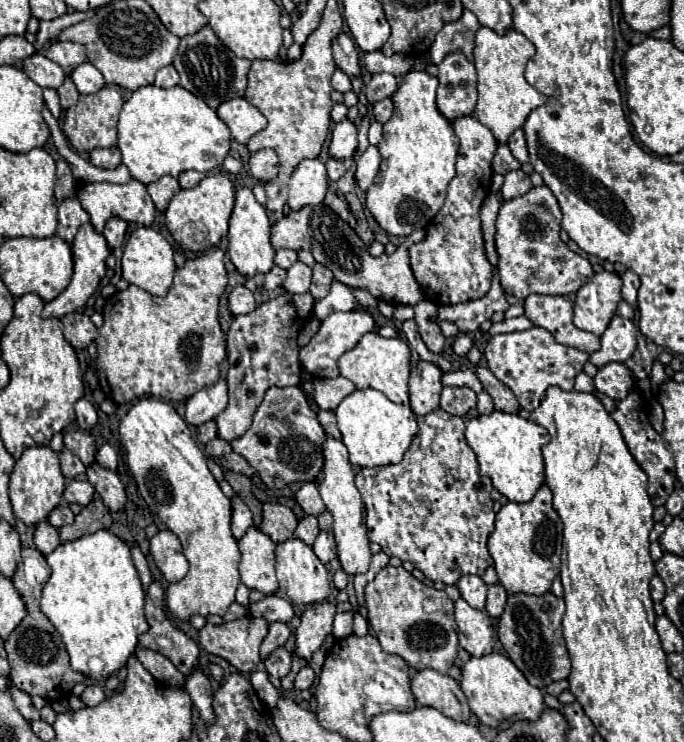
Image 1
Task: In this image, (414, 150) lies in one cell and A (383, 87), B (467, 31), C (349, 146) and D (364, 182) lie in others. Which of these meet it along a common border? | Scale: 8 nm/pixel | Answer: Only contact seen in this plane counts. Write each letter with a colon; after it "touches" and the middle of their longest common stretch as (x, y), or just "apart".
A: touches (396, 88)
B: touches (418, 71)
C: apart
D: touches (378, 168)

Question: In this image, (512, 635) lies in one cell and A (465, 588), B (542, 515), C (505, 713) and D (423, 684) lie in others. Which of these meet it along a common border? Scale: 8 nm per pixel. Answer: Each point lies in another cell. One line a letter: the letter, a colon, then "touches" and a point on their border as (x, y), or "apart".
A: apart
B: touches (529, 593)
C: touches (524, 675)
D: apart

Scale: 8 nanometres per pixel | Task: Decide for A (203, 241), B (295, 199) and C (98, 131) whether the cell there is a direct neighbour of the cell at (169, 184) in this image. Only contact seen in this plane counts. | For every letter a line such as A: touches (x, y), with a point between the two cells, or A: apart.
A: touches (170, 199)
B: apart
C: apart

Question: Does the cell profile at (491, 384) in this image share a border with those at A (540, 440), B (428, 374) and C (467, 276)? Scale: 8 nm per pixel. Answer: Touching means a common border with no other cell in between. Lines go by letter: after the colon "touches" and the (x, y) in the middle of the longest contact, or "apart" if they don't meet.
A: touches (504, 411)
B: apart
C: apart

